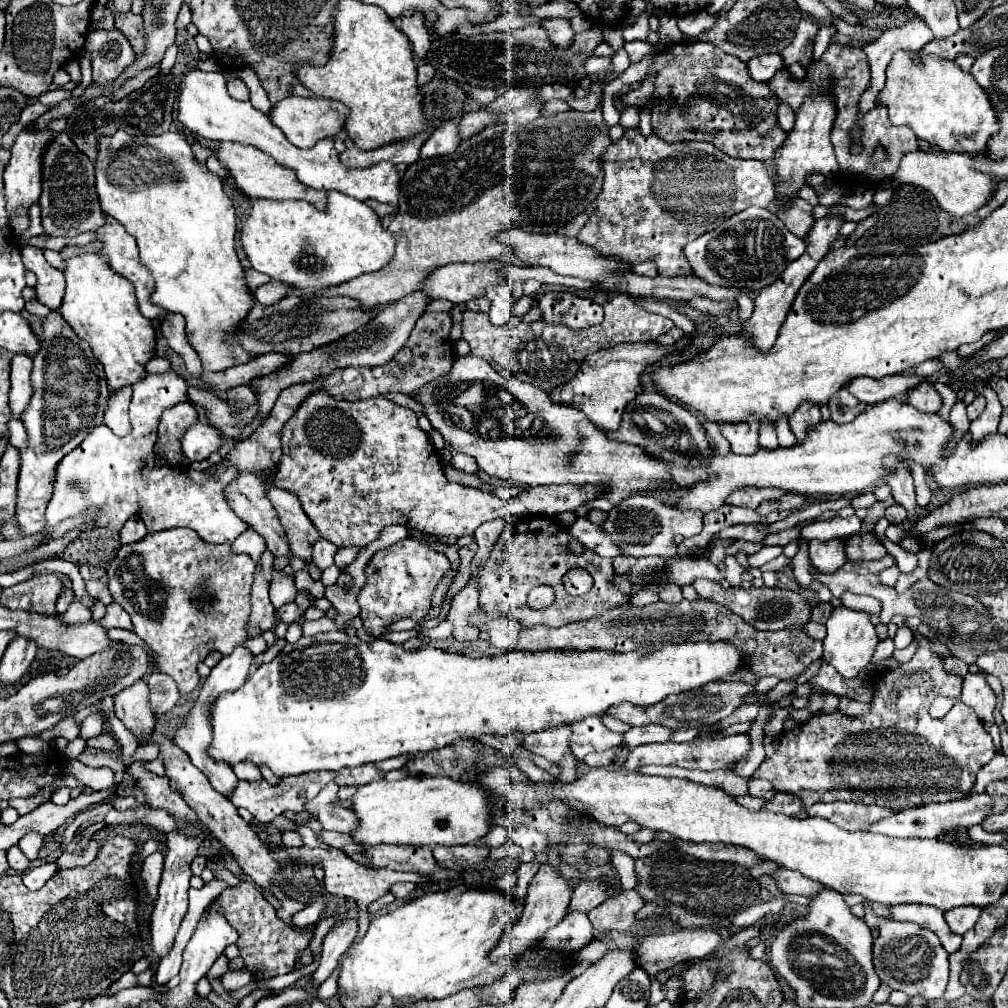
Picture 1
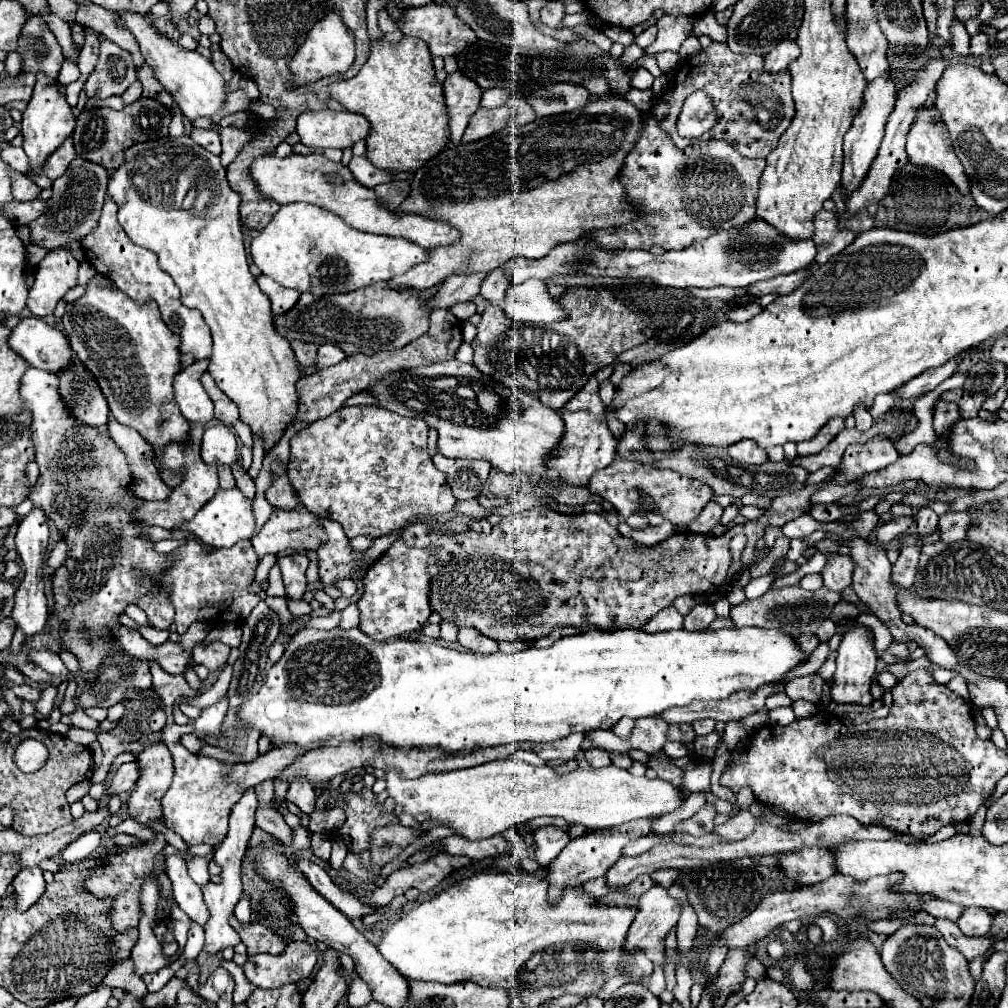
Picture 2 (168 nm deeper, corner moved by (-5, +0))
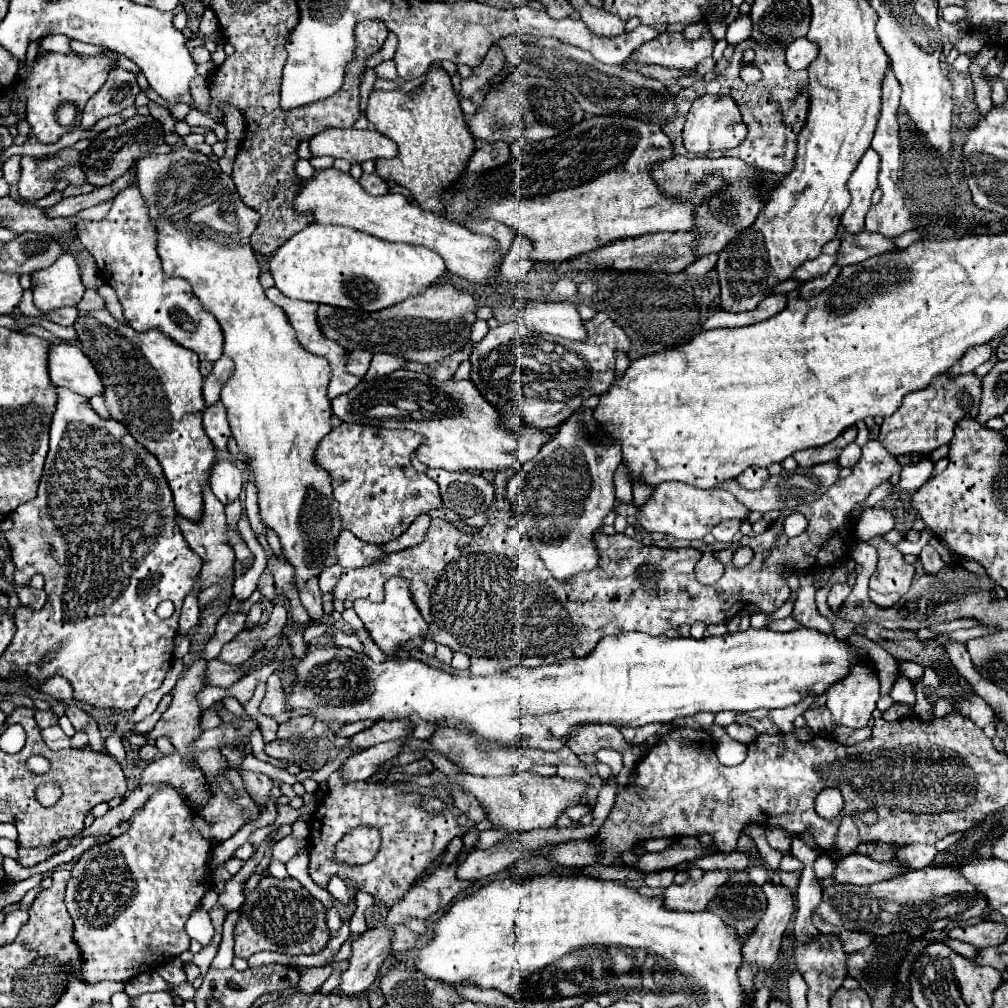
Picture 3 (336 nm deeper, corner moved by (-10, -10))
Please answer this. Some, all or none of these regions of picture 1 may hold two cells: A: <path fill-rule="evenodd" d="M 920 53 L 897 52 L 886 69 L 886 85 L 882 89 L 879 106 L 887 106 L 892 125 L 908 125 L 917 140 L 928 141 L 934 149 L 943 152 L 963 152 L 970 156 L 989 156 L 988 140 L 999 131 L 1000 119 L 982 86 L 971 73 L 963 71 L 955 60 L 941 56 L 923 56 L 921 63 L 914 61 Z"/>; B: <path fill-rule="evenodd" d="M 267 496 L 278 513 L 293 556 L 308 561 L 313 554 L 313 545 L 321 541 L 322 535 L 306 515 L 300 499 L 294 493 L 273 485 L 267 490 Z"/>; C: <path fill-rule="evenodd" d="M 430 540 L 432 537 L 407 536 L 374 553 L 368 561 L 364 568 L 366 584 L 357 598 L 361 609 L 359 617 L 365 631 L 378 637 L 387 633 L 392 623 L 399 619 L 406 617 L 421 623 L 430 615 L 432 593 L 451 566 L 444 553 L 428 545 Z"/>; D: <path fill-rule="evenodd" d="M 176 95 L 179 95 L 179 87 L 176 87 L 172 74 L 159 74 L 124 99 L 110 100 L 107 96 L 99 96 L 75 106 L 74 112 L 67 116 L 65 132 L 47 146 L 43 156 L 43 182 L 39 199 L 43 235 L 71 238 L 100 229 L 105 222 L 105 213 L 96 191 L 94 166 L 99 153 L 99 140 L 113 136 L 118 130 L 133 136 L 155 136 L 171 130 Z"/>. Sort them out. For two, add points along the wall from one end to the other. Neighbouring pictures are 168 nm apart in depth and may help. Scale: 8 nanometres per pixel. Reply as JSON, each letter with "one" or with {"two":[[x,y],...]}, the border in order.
{"A":"one","B":"one","C":"one","D":{"two":[[65,131],[71,141],[93,162]]}}

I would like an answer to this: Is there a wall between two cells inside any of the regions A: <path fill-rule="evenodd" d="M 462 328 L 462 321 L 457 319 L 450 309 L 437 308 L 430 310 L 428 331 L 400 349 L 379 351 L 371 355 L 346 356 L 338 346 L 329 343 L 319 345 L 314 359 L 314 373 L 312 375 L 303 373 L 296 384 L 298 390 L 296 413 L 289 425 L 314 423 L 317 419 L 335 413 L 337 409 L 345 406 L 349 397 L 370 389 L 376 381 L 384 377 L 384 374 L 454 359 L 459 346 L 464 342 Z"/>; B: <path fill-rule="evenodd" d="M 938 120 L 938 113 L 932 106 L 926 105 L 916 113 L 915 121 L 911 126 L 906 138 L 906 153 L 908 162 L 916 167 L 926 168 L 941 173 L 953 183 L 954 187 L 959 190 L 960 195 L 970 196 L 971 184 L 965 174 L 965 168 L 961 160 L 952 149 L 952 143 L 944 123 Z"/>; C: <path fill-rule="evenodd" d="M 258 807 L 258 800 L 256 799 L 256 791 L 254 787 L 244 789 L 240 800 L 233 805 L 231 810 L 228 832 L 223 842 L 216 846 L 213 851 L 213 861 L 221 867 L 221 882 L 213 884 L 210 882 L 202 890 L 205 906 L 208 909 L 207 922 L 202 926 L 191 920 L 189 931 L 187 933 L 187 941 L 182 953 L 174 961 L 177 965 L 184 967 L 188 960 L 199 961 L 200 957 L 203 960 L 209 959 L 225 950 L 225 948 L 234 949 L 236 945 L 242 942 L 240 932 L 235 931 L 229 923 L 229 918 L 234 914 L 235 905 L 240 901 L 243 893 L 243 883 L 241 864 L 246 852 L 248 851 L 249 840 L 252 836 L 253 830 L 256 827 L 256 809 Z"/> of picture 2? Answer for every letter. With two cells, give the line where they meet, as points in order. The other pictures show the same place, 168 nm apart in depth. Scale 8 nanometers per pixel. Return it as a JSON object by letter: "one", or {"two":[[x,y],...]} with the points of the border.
{"A":{"two":[[346,356],[334,364],[314,372]]},"B":"one","C":{"two":[[203,926],[203,944],[199,952],[200,956]]}}

